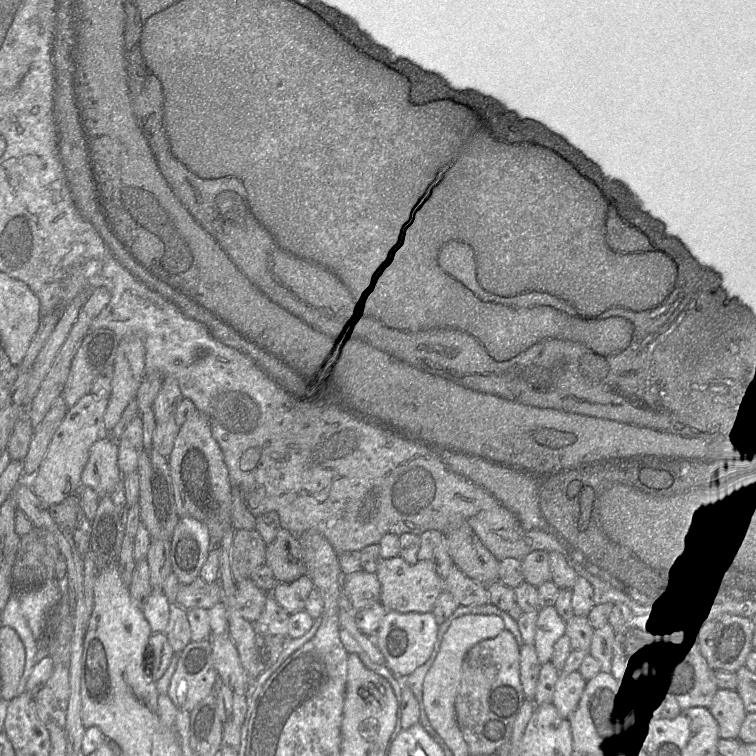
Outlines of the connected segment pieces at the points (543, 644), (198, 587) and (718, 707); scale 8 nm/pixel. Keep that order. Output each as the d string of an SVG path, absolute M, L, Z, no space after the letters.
M555 607L538 610L534 647L540 663L551 661L554 645L565 634L565 629L566 621L561 618Z
M199 577L191 584L181 585L176 597L176 604L185 610L210 609L220 602L222 590L219 583L207 583Z
M718 689L709 708L723 739L738 739L747 711L736 690Z

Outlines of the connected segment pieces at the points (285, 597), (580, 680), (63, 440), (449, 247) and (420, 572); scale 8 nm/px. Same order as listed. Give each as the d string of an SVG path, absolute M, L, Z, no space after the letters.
M303 575L289 583L278 583L271 593L278 604L291 615L304 611L307 598L314 588L310 577Z
M579 671L560 672L555 685L552 704L561 716L569 719L579 703L586 682L587 680Z
M89 393L82 397L74 406L70 407L61 424L55 431L47 452L40 464L37 472L32 478L26 479L30 484L34 494L46 507L57 505L67 499L69 496L78 494L82 489L81 474L89 458L91 446L102 437L108 437L103 428L103 416L109 401L107 395L96 395Z
M451 242L441 249L438 262L443 271L460 281L481 300L503 304L506 297L491 293L480 285L476 272L477 259L473 259L471 247Z
M400 556L381 559L376 575L381 585L380 603L389 611L432 612L437 598L445 591L444 582L435 564L430 560L419 560L415 564L410 564Z

